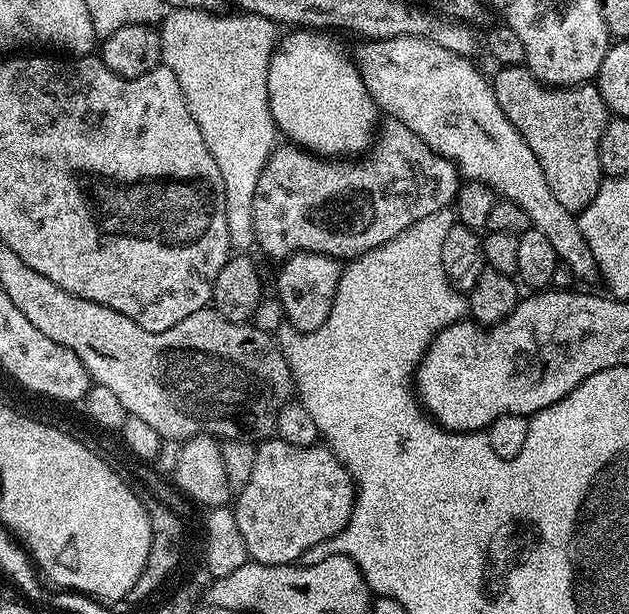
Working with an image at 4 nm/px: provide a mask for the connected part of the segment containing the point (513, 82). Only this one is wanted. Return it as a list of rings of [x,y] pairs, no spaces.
[[[523,65],[500,66],[496,71],[495,79],[493,75],[493,86],[497,105],[501,105],[505,117],[509,117],[517,133],[521,133],[525,145],[533,149],[533,157],[541,161],[541,173],[545,173],[545,181],[549,189],[553,189],[553,197],[557,197],[557,201],[561,201],[561,205],[565,205],[569,212],[585,210],[593,197],[597,197],[605,178],[601,161],[597,161],[597,145],[601,145],[601,133],[605,133],[609,112],[599,88],[594,82],[580,83],[578,87],[546,87],[544,83],[537,82]]]

